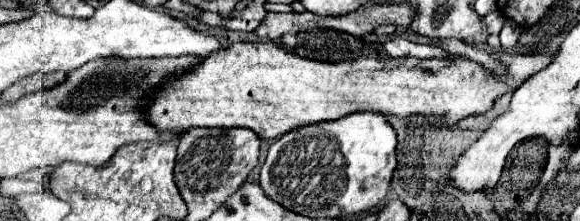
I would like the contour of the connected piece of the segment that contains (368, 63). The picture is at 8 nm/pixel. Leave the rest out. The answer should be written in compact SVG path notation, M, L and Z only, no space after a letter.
M234 43L232 47L214 51L212 55L208 55L206 59L202 59L202 63L190 71L188 75L182 75L182 79L172 79L166 87L162 87L162 91L158 91L158 95L154 95L150 99L150 109L146 113L146 117L150 119L152 125L160 127L160 129L174 129L174 131L188 131L194 127L222 127L222 129L230 129L230 127L246 127L252 129L260 139L276 139L280 135L286 135L298 127L306 127L306 125L314 125L314 123L324 123L324 121L336 121L344 115L356 113L356 111L372 111L372 113L382 113L382 115L396 115L400 119L406 119L408 115L422 115L426 119L428 125L432 127L454 127L458 125L462 119L470 117L470 115L482 115L488 109L492 109L494 101L500 99L504 93L514 91L516 87L520 87L522 81L526 81L528 77L532 77L534 73L538 73L542 67L548 67L548 63L552 61L552 55L542 53L542 55L510 55L510 53L500 53L496 55L500 63L506 65L506 73L504 75L496 75L496 71L482 67L480 63L468 59L468 57L456 57L454 63L446 63L444 59L416 59L416 57L402 57L402 59L378 59L378 57L358 57L352 61L338 61L338 63L324 63L324 61L314 61L314 59L304 59L298 57L294 53L290 53L288 49L282 49L276 43Z

